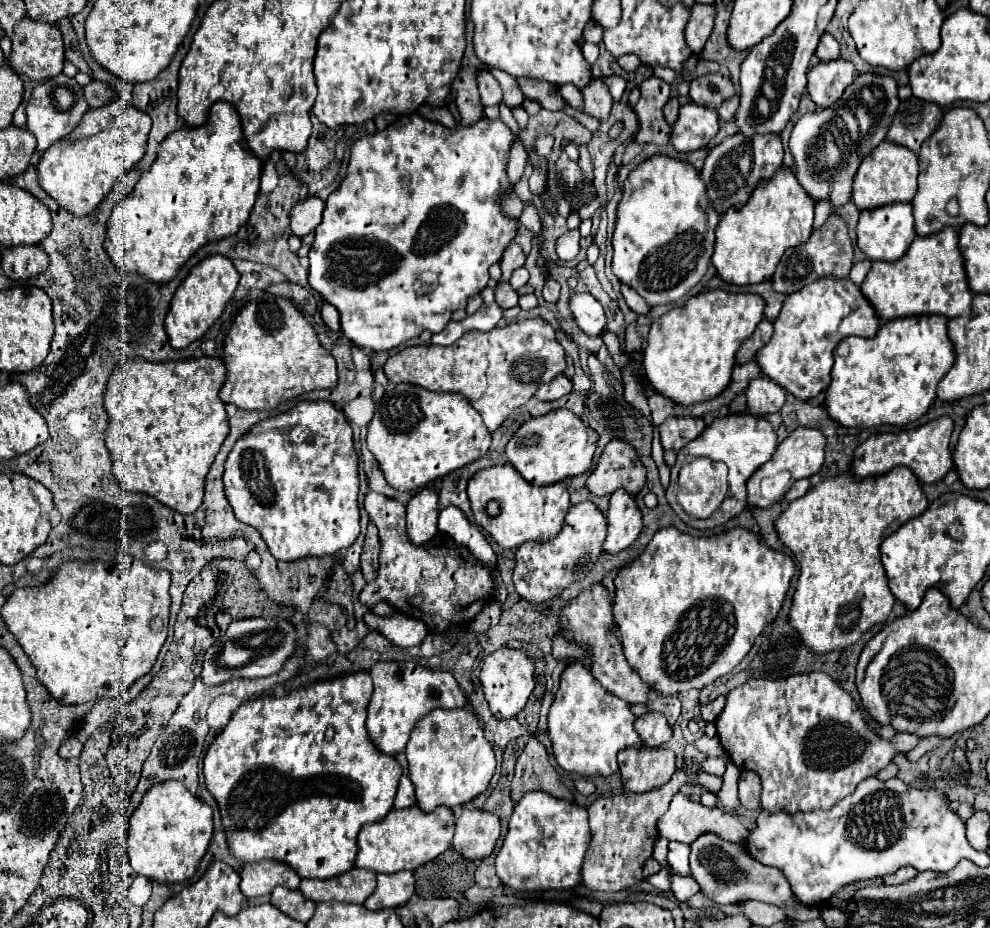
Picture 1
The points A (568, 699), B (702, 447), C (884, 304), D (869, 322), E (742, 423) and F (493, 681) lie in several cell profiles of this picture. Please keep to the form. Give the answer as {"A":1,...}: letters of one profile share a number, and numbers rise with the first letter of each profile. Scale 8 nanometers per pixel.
{"A":1,"B":2,"C":3,"D":4,"E":2,"F":5}

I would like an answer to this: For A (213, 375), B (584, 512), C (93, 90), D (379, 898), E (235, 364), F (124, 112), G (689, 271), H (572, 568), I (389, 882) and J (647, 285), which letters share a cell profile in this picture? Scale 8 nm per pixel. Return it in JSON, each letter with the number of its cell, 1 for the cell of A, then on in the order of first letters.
{"A":1,"B":2,"C":3,"D":4,"E":5,"F":6,"G":7,"H":2,"I":4,"J":7}

